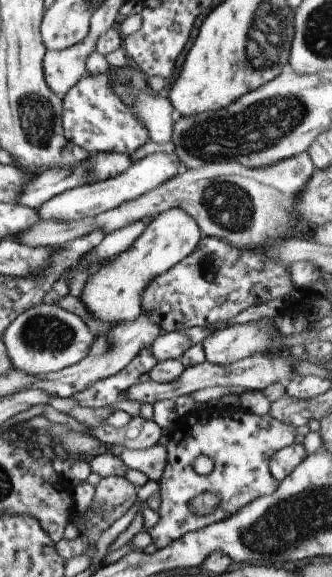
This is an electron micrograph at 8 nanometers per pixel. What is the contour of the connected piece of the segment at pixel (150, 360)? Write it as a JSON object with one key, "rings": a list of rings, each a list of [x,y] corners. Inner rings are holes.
{"rings":[[[144,347],[118,374],[99,380],[70,398],[84,408],[110,406],[120,400],[122,392],[129,391],[131,386],[140,383],[141,376],[148,374],[157,364],[152,348]]]}

